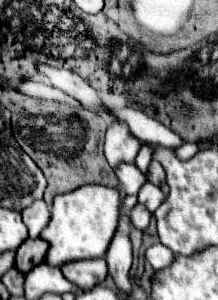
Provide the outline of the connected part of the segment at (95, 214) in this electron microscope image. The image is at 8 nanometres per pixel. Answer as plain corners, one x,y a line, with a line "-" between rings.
99,184
79,186
79,190
71,190
67,194
55,196
51,222
41,232
41,238
49,242
49,252
45,262
51,266
61,266
63,262
73,262
73,260
103,258
117,230
119,206
121,206
119,190

